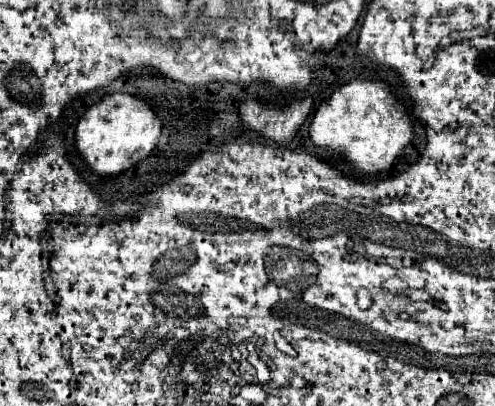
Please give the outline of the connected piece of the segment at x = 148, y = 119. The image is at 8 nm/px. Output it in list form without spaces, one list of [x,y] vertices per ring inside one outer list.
[[[111,92],[103,96],[99,102],[87,108],[83,118],[77,124],[77,150],[81,152],[83,160],[91,168],[95,176],[117,176],[125,170],[129,170],[137,160],[143,160],[149,156],[149,152],[155,148],[157,140],[161,136],[161,118],[151,110],[151,106],[133,94],[127,92]]]

